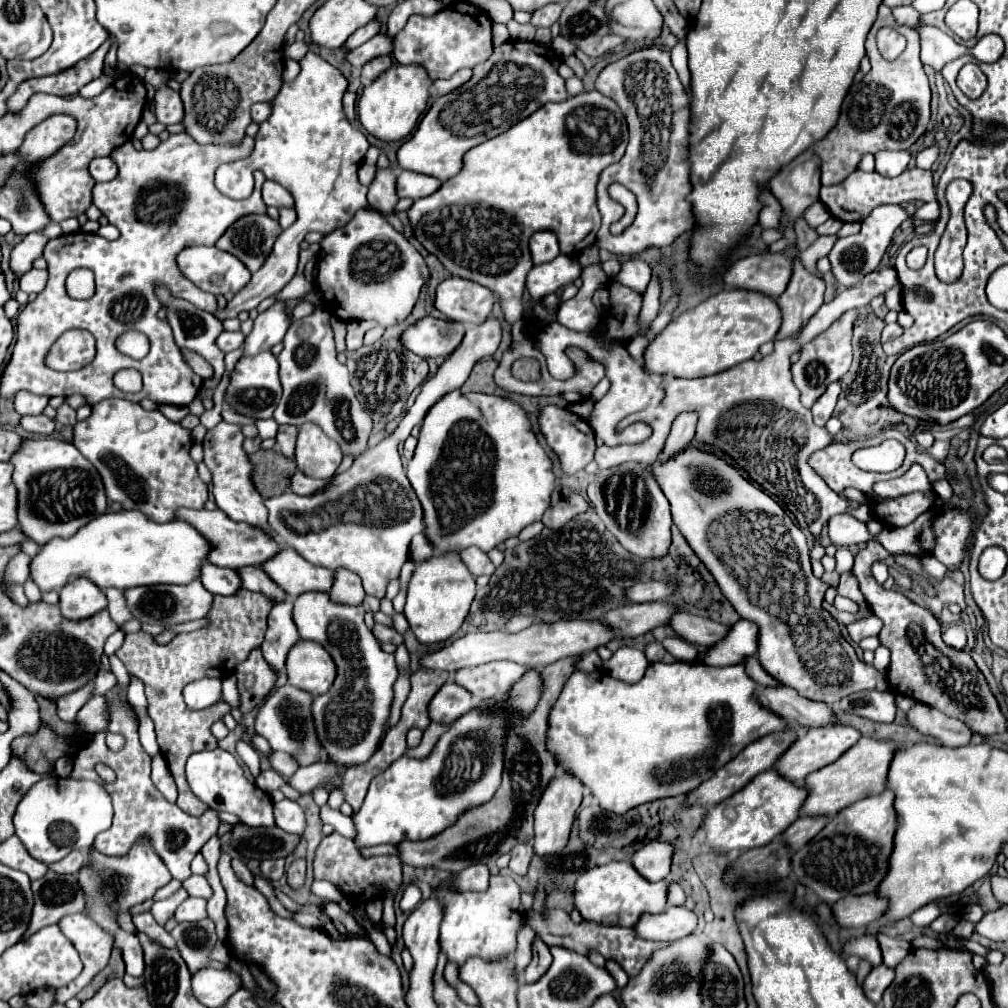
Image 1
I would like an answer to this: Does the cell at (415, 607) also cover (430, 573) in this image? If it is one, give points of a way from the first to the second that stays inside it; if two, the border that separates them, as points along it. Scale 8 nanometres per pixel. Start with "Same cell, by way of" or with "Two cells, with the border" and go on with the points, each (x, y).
Same cell, by way of (414, 601), (420, 594)

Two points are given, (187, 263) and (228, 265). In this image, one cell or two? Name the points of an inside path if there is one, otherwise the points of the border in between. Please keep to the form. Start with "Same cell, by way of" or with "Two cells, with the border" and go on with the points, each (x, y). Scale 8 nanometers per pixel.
Same cell, by way of (207, 260)

